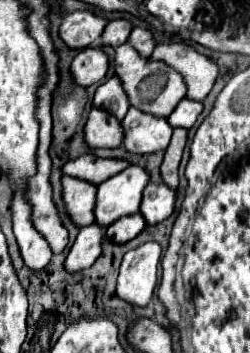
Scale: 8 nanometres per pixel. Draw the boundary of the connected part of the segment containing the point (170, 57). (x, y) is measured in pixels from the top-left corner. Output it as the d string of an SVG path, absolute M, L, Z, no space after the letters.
M182 41L160 43L154 49L152 57L162 59L168 65L174 65L174 69L178 69L186 77L186 83L188 83L186 97L196 101L206 99L206 95L214 87L220 73L218 63L214 59L210 59L208 55L202 55L196 47L186 45Z

